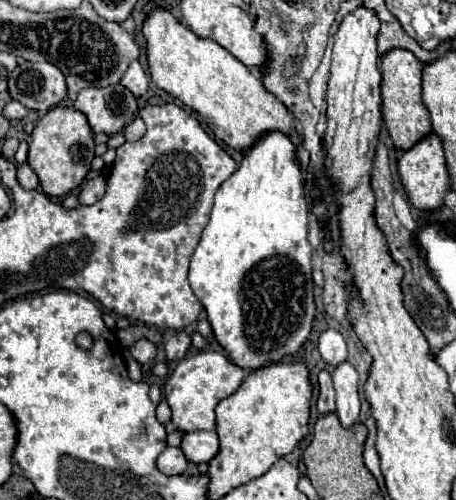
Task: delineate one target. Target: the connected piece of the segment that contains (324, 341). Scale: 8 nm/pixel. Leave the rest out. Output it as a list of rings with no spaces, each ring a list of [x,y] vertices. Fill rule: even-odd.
[[[326,329],[318,339],[320,355],[330,365],[340,365],[346,361],[346,341],[336,329]]]

